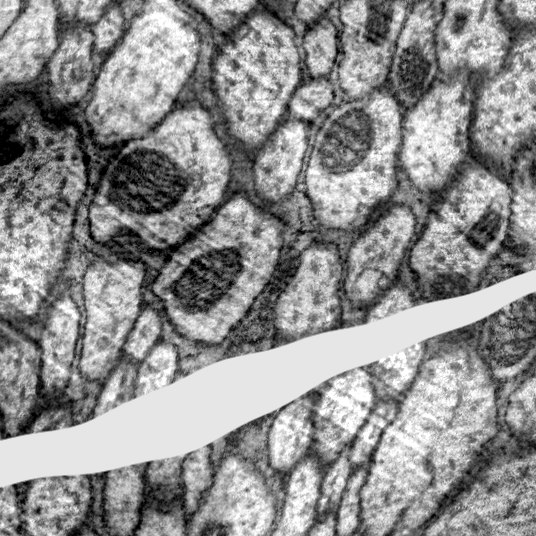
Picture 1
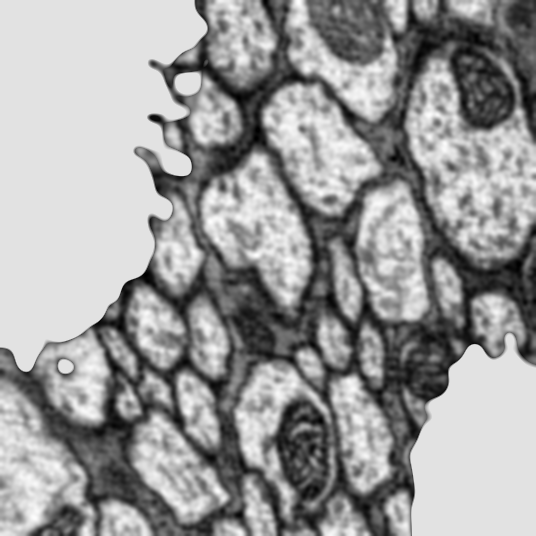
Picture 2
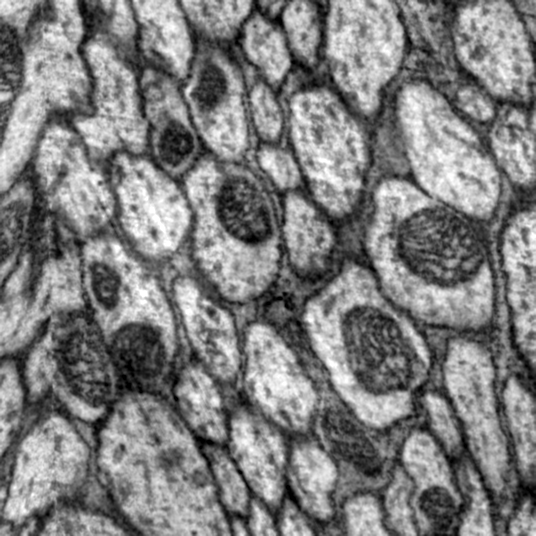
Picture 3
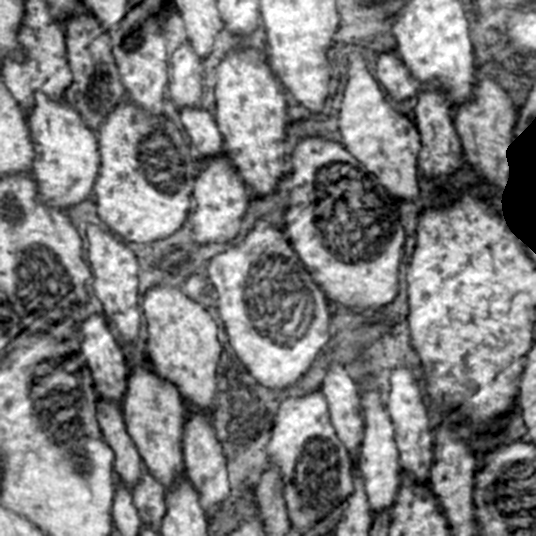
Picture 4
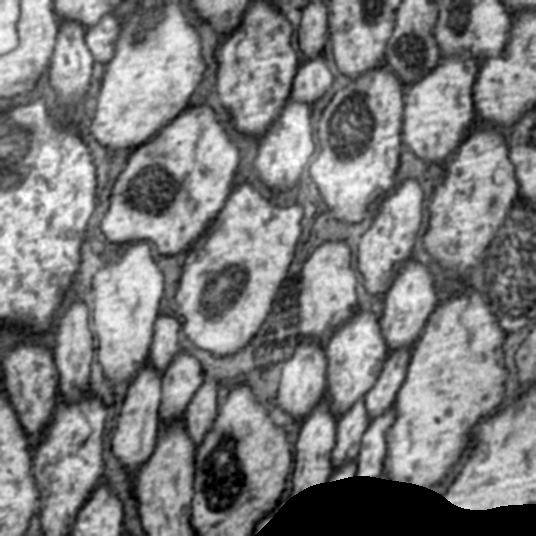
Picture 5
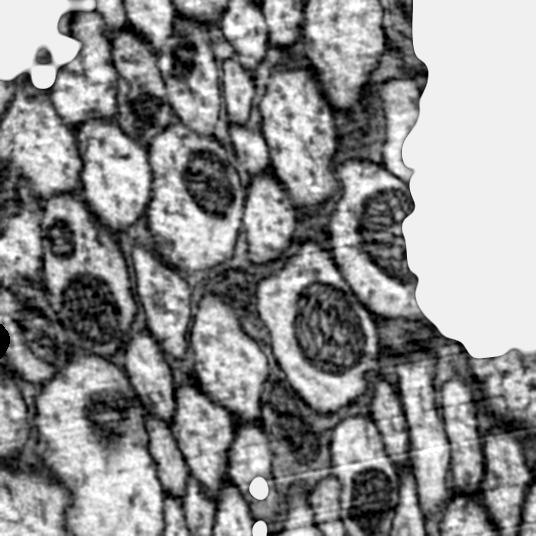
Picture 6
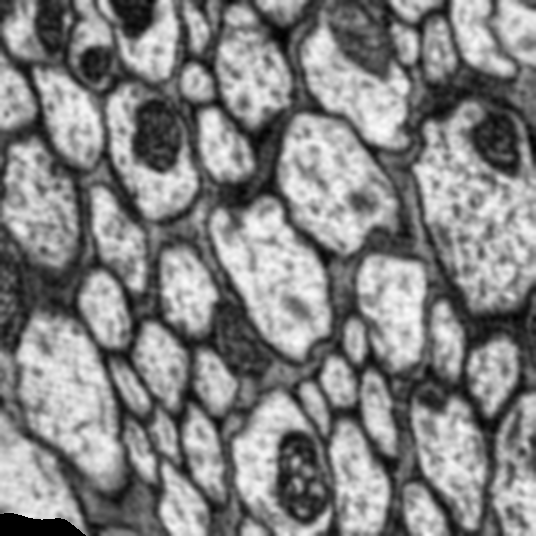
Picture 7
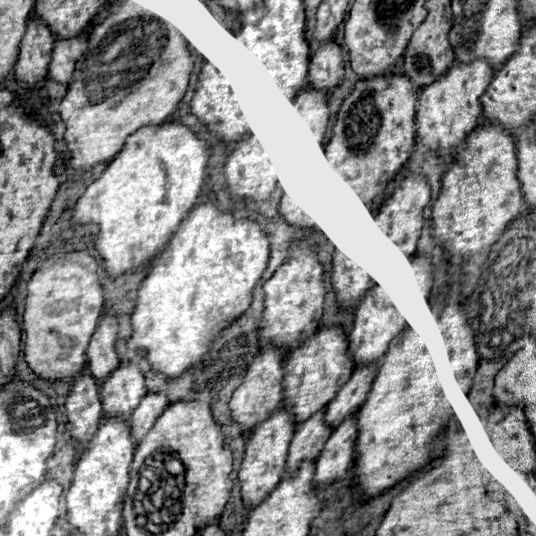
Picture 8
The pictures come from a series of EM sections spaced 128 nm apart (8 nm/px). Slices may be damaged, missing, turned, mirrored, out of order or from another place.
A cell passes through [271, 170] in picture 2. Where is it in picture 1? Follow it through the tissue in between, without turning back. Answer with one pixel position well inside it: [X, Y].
[238, 248]

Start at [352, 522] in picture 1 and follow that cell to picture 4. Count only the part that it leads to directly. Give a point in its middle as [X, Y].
[126, 519]

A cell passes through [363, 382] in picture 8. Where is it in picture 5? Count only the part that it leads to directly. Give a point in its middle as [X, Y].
[381, 396]

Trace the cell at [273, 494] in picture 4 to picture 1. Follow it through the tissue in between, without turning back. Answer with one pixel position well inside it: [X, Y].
[196, 473]

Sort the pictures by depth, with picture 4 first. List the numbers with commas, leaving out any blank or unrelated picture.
4, 6, 3, 1, 5, 7, 8, 2

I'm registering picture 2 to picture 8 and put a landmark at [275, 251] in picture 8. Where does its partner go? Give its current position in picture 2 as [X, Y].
[193, 216]

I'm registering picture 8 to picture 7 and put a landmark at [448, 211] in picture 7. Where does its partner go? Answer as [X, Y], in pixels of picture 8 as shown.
[17, 232]

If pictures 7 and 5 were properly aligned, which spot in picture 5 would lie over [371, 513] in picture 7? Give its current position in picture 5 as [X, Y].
[152, 501]

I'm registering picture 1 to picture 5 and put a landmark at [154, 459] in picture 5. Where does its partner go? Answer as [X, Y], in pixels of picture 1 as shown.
[145, 494]

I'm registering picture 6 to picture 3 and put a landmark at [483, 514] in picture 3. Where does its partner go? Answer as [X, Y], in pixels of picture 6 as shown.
[417, 498]

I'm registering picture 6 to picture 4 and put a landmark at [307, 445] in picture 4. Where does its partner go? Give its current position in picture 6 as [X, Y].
[357, 476]

